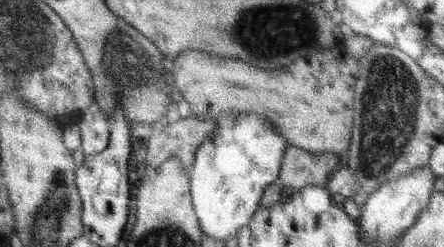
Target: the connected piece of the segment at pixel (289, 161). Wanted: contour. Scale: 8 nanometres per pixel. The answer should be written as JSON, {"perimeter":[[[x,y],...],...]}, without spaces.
{"perimeter":[[[289,145],[285,150],[281,169],[278,173],[278,182],[280,185],[289,185],[298,191],[308,185],[325,186],[331,174],[340,166],[337,163],[339,155],[332,152],[315,153]]]}

